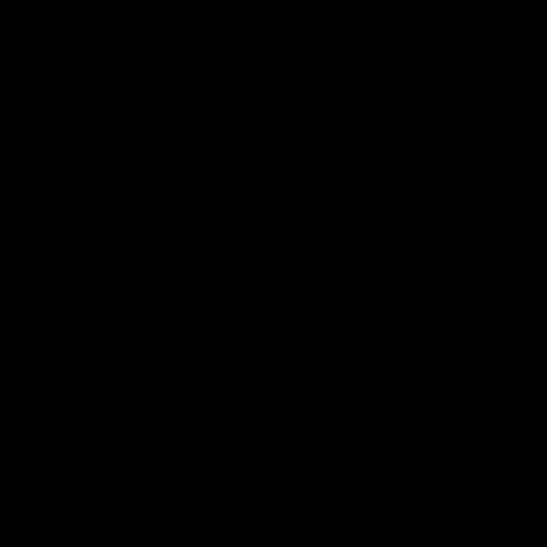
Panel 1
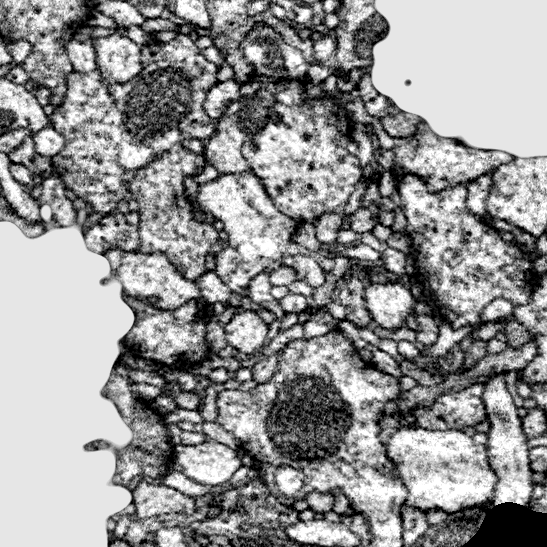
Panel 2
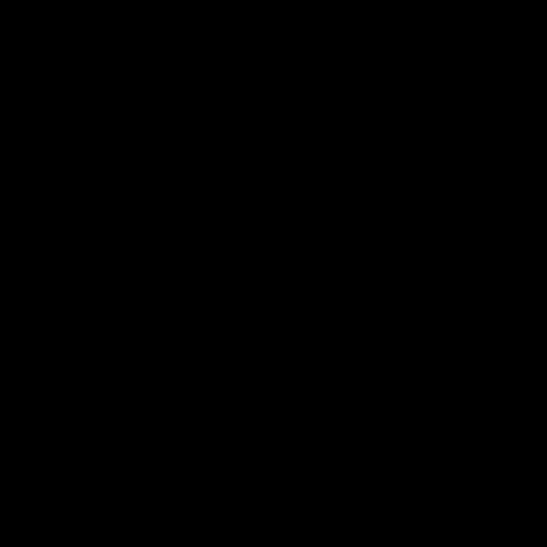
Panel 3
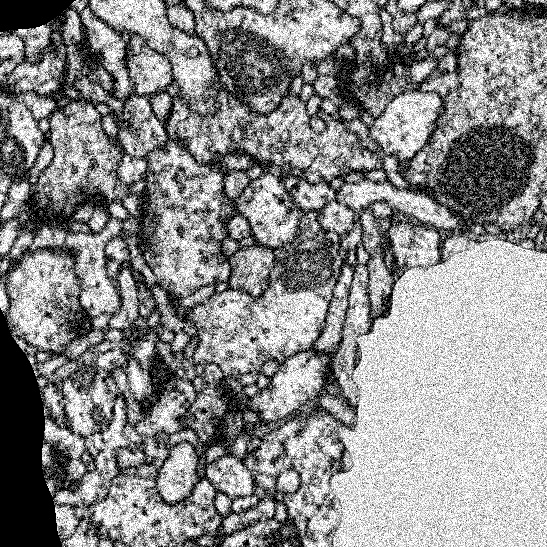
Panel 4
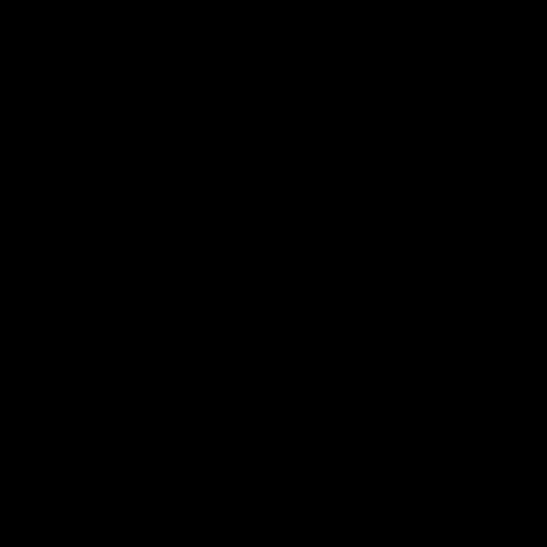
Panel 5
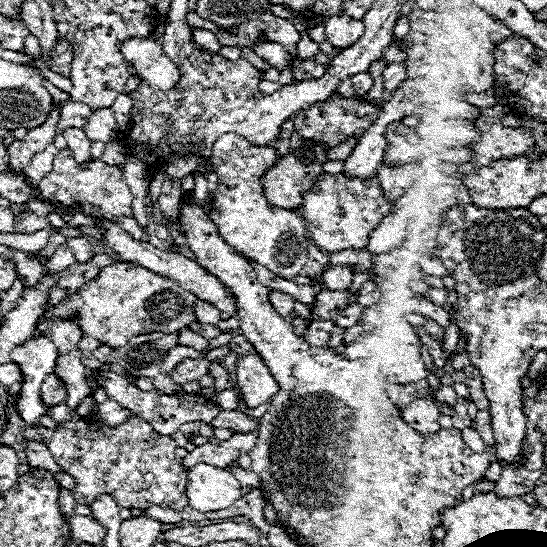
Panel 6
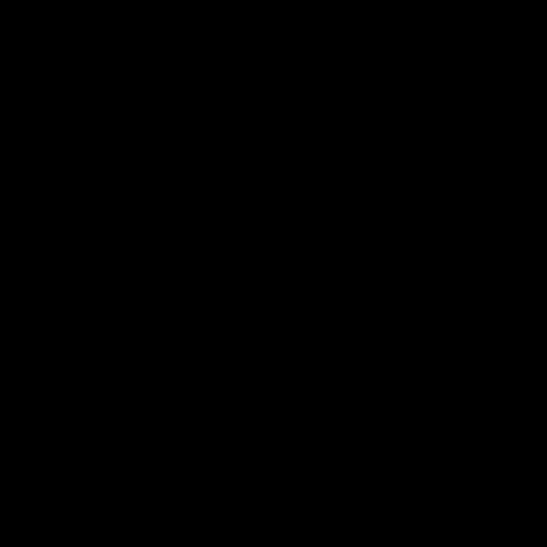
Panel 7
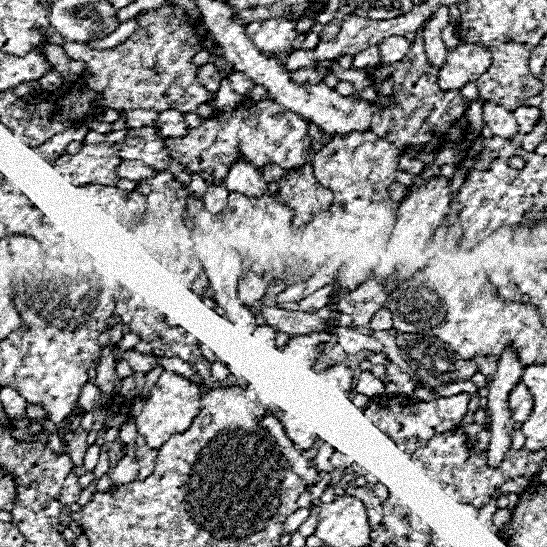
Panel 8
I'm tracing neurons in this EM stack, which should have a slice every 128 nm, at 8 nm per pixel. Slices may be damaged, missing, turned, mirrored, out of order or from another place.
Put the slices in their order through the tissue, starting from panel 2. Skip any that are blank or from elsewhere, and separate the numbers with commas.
2, 6, 8, 4

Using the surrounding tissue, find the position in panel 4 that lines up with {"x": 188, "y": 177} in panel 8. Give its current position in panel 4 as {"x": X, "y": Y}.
{"x": 195, "y": 166}

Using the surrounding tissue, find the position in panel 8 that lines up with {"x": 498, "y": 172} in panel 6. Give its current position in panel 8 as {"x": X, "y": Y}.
{"x": 109, "y": 190}

